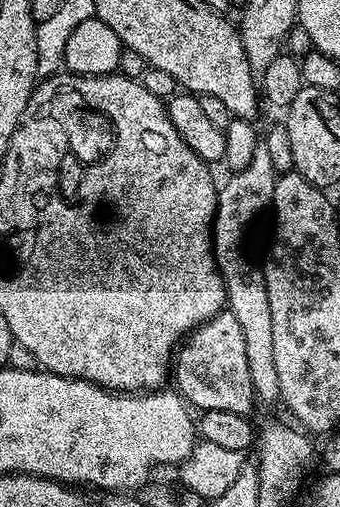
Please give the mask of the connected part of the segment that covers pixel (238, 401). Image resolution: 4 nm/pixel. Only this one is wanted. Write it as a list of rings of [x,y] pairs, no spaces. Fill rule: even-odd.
[[[224,309],[189,333],[173,359],[176,390],[196,410],[232,411],[248,416],[256,402],[249,374],[245,335],[231,310]]]

